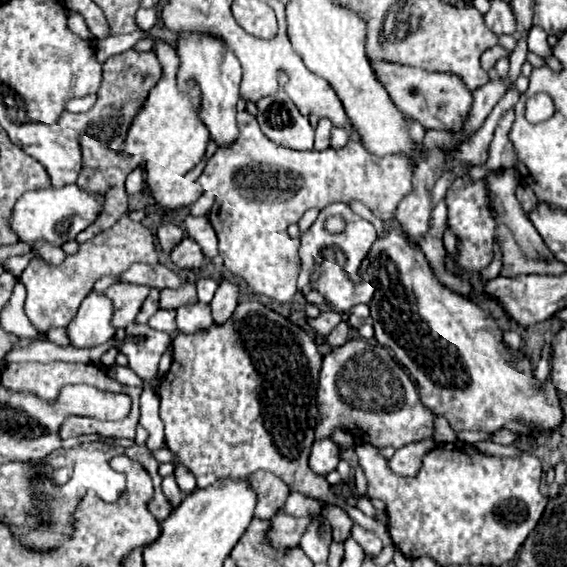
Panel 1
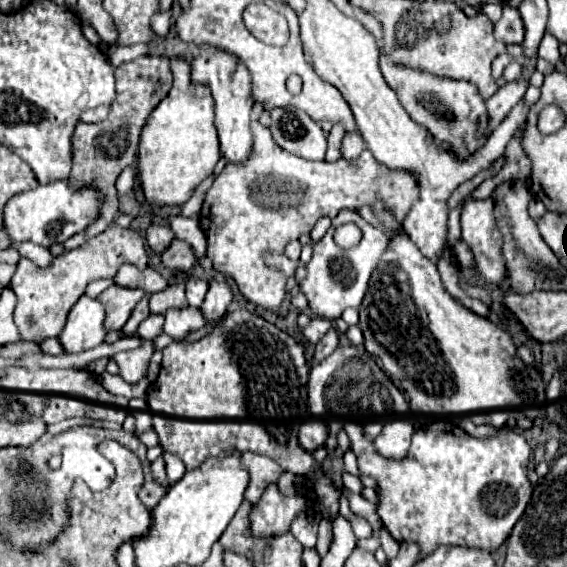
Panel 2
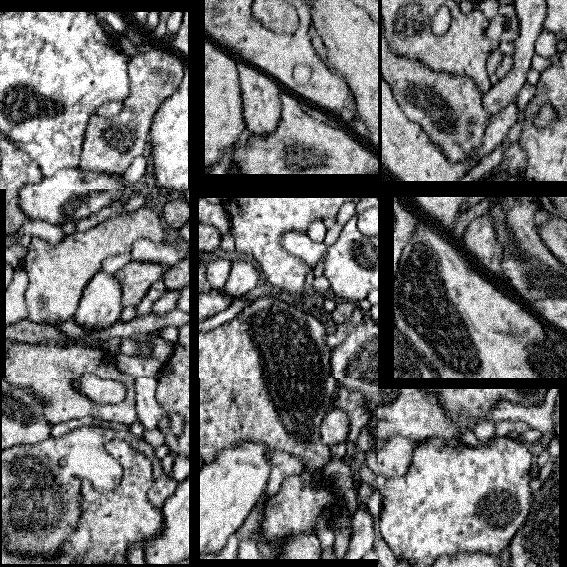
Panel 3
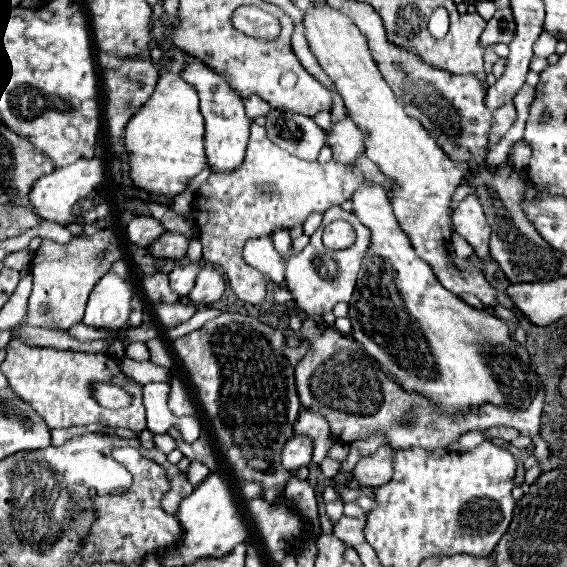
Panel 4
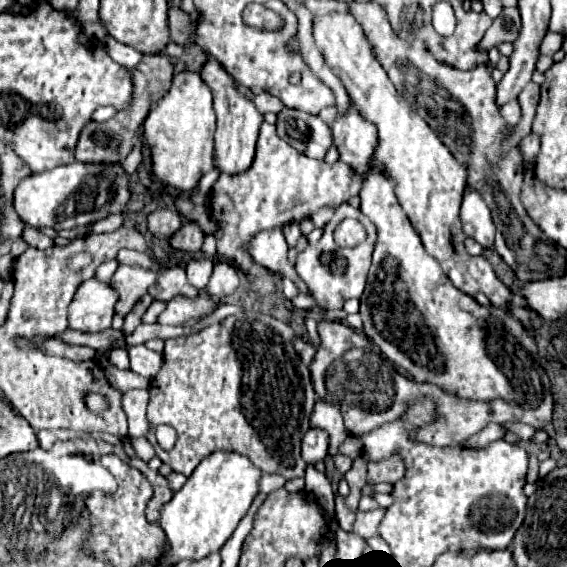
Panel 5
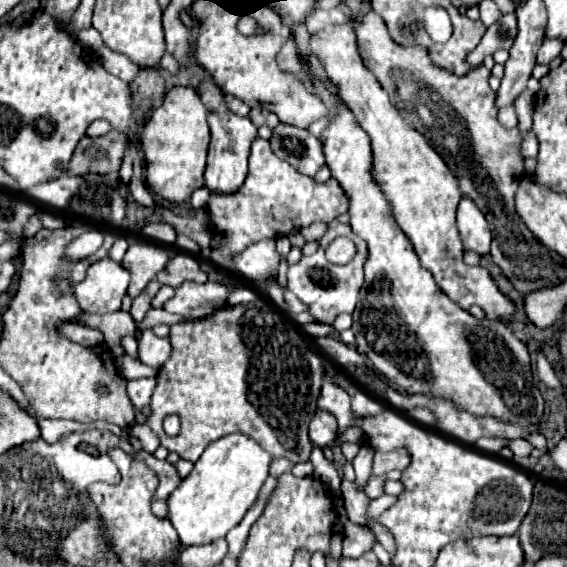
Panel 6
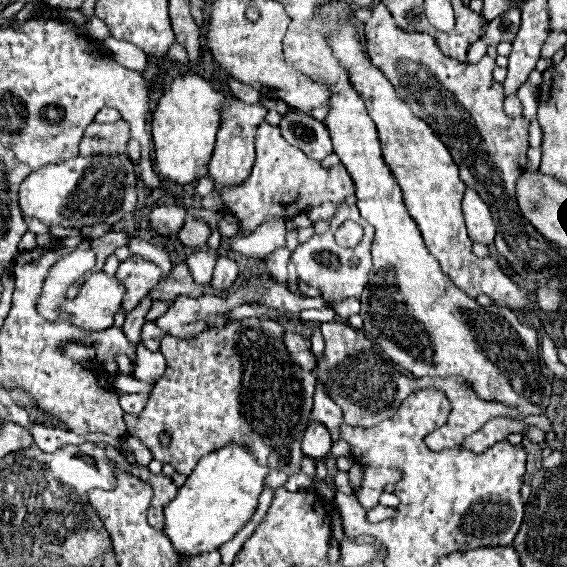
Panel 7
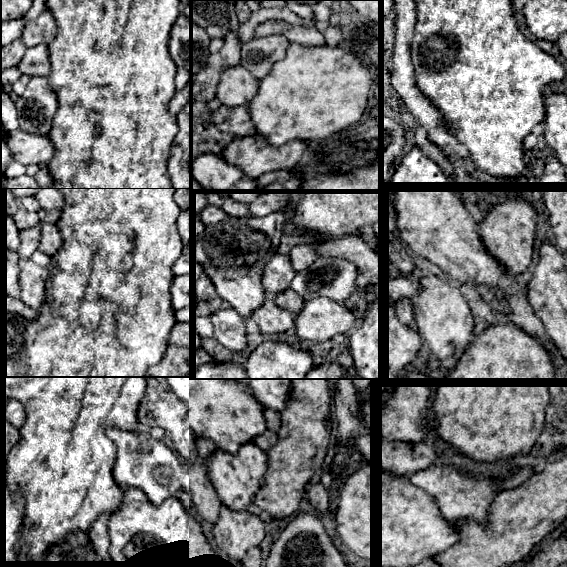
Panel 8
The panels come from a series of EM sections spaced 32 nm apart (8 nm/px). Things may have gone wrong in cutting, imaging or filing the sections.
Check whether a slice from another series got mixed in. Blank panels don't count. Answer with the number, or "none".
8

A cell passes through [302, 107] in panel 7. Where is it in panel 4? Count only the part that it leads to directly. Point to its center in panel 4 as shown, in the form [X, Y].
[252, 65]

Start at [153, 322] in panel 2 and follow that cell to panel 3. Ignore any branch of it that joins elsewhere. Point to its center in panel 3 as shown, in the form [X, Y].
[167, 304]

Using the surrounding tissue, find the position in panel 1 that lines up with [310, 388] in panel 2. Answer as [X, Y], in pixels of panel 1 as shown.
[321, 377]

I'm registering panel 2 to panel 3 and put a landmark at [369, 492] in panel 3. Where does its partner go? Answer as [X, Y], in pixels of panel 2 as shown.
[350, 494]

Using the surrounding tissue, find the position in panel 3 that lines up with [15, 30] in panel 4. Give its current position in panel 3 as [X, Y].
[13, 30]

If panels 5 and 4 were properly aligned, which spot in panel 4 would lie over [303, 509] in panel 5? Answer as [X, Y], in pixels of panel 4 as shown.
[282, 516]

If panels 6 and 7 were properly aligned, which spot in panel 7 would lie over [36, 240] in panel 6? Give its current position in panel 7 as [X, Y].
[26, 259]

